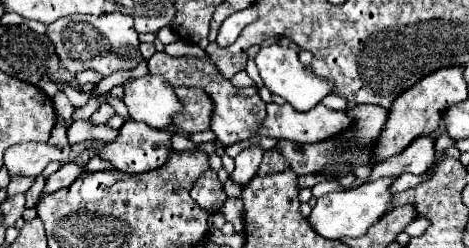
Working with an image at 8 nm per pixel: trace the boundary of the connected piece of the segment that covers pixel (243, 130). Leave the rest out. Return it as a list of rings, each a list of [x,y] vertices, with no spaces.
[[[155,53],[149,61],[149,73],[165,77],[173,87],[201,87],[205,89],[213,103],[215,103],[215,117],[211,119],[211,131],[217,135],[219,143],[223,147],[229,147],[231,143],[239,143],[245,139],[251,139],[263,119],[265,119],[265,103],[257,93],[257,87],[245,87],[235,89],[229,79],[221,75],[221,71],[215,67],[211,59],[195,59],[195,57],[171,57],[167,53]]]

